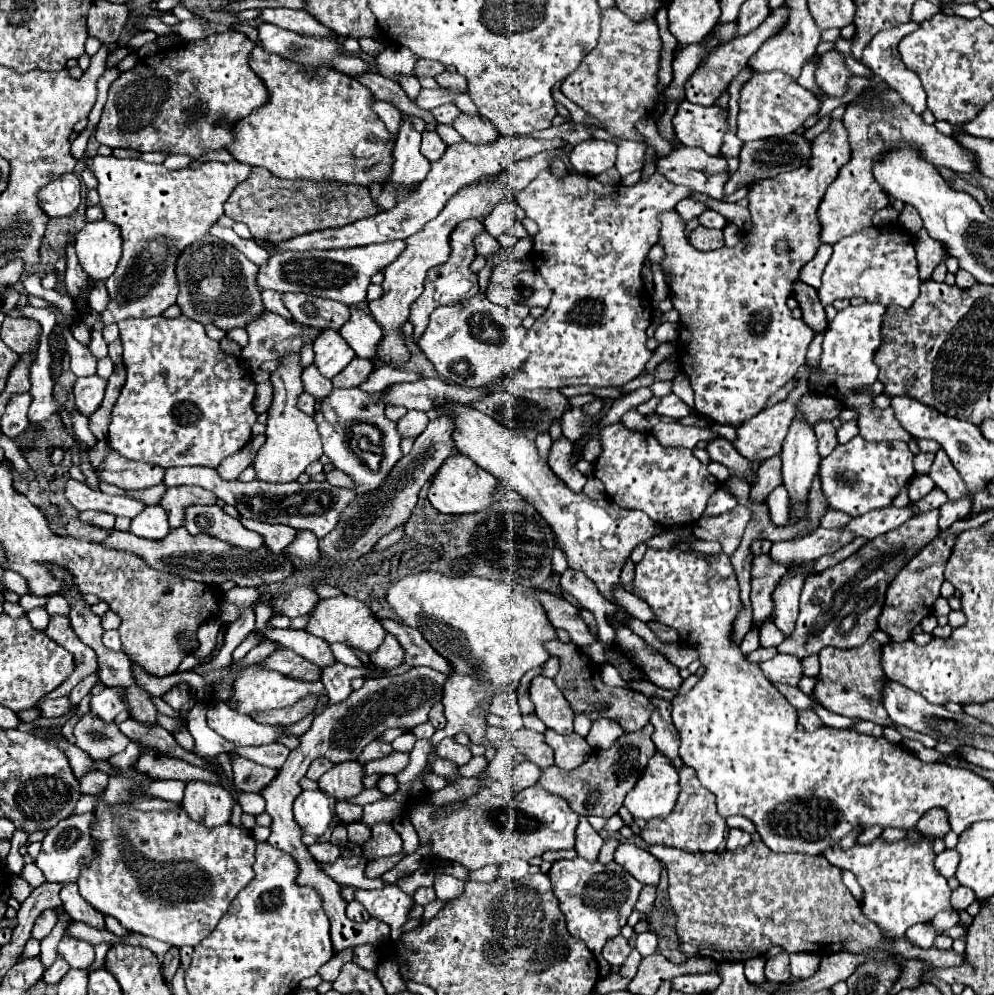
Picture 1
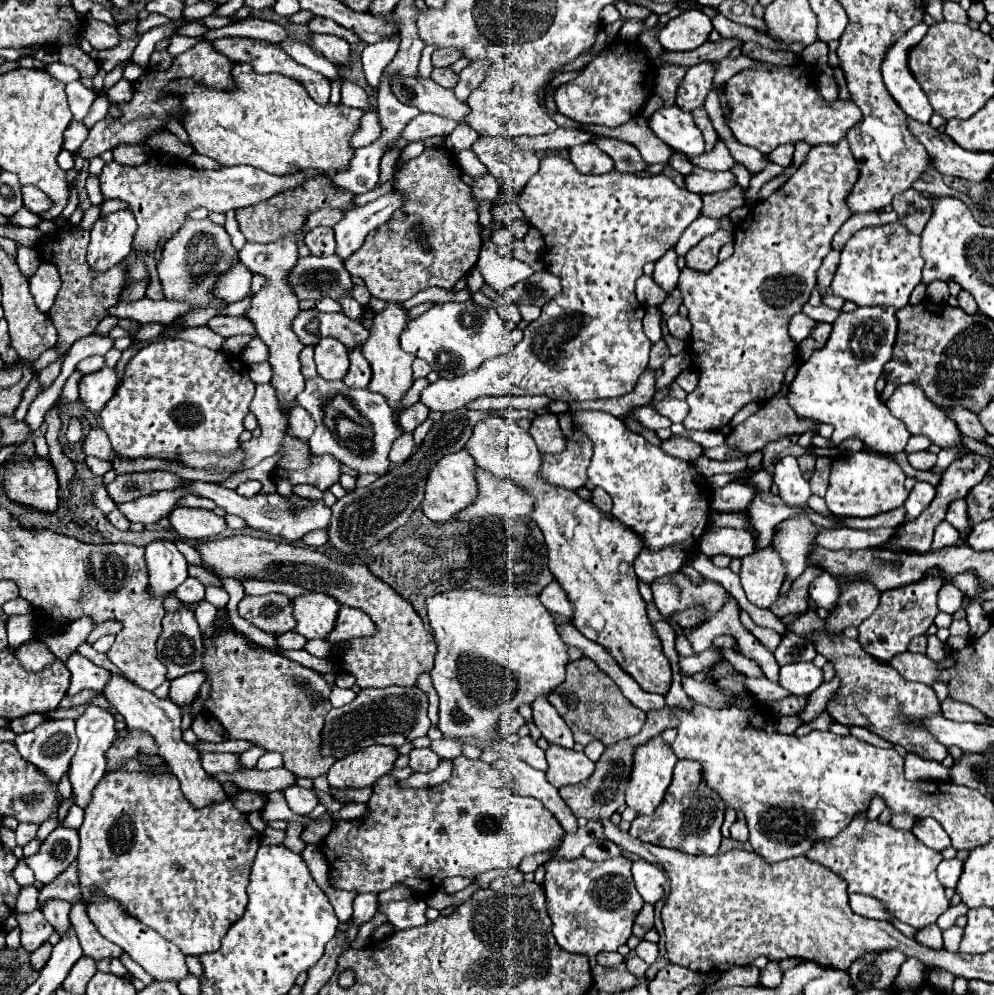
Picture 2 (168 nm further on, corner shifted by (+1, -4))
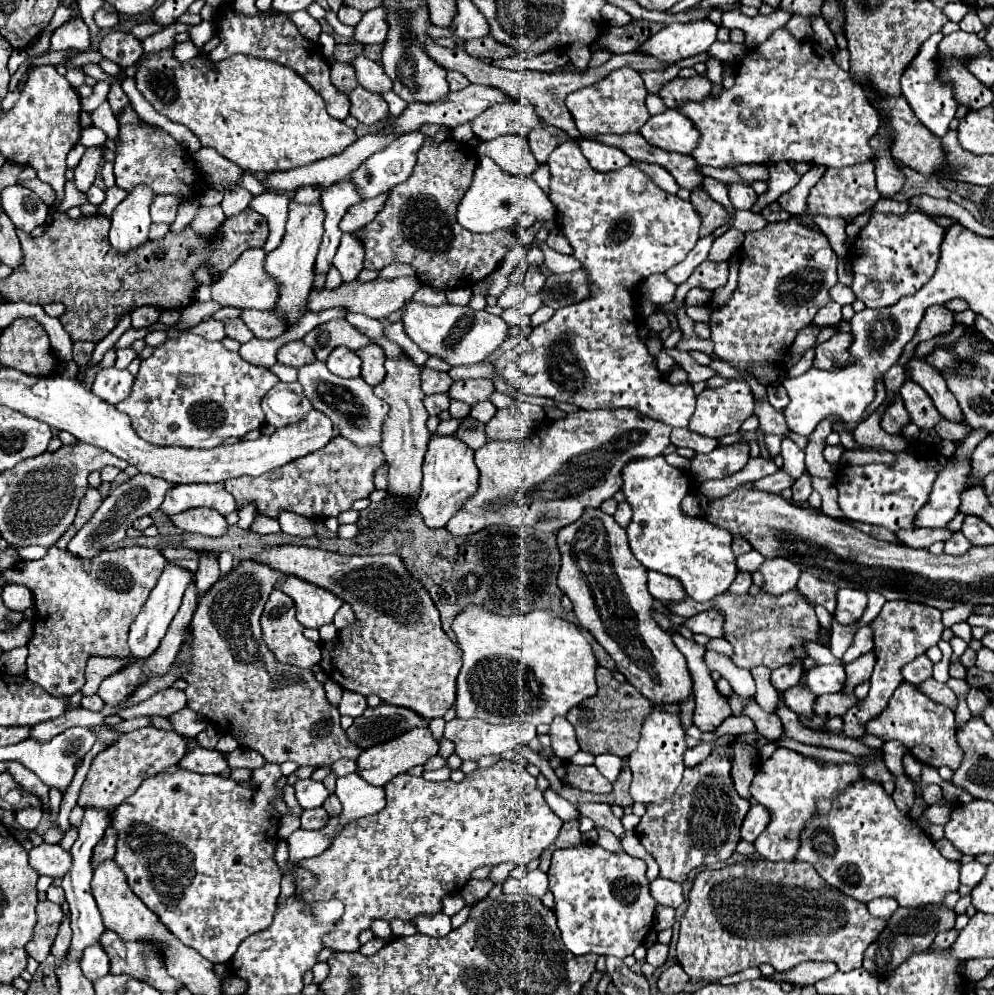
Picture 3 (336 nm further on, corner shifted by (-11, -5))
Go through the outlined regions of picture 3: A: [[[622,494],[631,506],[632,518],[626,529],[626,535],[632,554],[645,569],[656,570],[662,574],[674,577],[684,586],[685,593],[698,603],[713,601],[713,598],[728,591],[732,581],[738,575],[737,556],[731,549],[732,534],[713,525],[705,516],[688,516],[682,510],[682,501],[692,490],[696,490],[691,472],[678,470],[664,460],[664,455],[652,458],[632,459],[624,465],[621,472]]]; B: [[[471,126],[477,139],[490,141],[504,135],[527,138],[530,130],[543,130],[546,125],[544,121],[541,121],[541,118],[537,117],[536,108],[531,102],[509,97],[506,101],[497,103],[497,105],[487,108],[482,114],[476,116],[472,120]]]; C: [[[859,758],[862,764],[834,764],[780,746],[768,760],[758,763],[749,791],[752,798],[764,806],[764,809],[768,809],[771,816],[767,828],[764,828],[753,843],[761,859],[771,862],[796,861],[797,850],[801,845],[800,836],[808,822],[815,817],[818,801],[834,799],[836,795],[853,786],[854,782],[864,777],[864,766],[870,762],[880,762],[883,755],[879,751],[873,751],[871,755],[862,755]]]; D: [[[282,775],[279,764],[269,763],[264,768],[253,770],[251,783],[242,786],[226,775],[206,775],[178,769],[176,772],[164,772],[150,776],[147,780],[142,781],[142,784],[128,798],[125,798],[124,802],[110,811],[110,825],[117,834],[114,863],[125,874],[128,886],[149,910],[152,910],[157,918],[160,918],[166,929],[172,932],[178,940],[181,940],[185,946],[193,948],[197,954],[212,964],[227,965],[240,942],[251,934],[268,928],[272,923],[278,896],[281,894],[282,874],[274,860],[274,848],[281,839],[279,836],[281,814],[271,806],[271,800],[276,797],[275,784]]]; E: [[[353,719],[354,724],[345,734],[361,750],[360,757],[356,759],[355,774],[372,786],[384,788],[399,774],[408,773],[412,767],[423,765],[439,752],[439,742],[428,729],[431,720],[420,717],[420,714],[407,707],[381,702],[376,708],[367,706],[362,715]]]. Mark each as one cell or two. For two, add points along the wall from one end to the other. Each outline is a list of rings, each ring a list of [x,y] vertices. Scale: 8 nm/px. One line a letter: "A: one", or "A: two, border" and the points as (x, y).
A: one
B: one
C: one
D: one
E: two, border (427, 728), (414, 727), (396, 737), (366, 747), (361, 751)

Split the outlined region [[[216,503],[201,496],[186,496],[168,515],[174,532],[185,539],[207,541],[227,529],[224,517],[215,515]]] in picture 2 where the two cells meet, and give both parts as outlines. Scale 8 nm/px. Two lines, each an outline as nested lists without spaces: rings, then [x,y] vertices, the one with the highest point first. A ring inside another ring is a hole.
[[[186,496],[179,502],[179,506],[200,508],[213,511],[217,507],[216,503],[208,498],[201,498],[201,496]]]
[[[184,506],[177,507],[168,515],[175,533],[185,539],[201,541],[207,541],[226,530],[224,520],[224,517],[218,517],[212,511]]]

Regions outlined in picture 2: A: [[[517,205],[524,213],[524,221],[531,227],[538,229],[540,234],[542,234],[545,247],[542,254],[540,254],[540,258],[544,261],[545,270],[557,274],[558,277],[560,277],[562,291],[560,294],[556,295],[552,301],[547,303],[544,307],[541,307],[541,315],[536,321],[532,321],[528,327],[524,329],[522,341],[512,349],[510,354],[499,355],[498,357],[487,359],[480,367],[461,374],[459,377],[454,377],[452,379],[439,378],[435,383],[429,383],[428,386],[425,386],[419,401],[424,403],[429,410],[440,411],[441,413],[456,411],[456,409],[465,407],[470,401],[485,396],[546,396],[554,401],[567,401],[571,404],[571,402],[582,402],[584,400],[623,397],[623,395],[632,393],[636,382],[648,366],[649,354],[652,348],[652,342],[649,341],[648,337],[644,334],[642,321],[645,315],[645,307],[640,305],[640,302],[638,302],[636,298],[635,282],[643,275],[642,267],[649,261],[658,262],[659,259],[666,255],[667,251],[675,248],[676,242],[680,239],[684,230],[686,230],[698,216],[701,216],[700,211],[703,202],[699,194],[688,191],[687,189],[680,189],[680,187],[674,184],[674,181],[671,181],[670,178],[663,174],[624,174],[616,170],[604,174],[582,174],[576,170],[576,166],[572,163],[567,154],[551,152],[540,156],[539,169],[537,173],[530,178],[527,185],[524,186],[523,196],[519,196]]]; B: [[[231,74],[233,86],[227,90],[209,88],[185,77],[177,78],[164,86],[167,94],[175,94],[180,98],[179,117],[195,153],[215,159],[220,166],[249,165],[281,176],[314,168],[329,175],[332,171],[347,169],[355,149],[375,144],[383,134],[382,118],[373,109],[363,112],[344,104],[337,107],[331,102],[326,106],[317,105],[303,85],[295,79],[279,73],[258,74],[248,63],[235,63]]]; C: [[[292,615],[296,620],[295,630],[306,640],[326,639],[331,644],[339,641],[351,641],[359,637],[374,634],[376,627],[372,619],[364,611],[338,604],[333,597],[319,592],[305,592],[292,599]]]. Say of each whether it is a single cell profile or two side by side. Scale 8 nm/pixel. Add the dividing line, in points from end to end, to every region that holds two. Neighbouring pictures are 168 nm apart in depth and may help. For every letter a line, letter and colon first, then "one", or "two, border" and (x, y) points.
A: one
B: two, border (363, 112), (359, 117), (359, 124), (348, 139), (349, 146), (353, 150)
C: two, border (340, 604), (334, 623), (326, 638)

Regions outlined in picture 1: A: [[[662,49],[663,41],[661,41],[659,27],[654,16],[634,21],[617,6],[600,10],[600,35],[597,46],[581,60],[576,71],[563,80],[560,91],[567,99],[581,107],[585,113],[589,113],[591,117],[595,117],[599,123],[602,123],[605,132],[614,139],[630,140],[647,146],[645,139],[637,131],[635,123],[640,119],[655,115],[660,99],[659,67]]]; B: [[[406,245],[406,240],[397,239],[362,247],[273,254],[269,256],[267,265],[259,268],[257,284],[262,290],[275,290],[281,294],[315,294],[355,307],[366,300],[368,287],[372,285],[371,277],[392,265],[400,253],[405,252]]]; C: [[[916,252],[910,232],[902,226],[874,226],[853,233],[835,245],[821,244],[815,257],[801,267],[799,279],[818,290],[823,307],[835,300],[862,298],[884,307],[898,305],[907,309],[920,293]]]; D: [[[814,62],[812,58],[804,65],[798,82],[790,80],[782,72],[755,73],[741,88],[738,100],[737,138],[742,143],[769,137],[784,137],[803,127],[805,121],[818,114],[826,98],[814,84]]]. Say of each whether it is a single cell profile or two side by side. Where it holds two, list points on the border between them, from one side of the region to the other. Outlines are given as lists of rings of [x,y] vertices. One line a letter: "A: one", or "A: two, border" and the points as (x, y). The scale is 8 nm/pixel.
A: one
B: one
C: two, border (832, 246), (831, 254), (821, 273), (821, 284), (818, 289)
D: two, border (797, 82), (808, 88), (821, 102)

